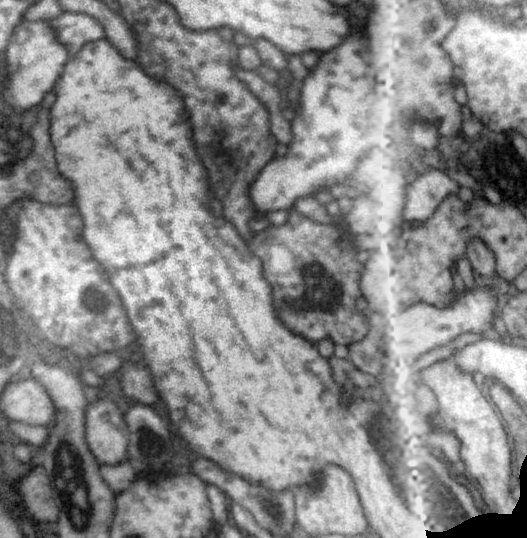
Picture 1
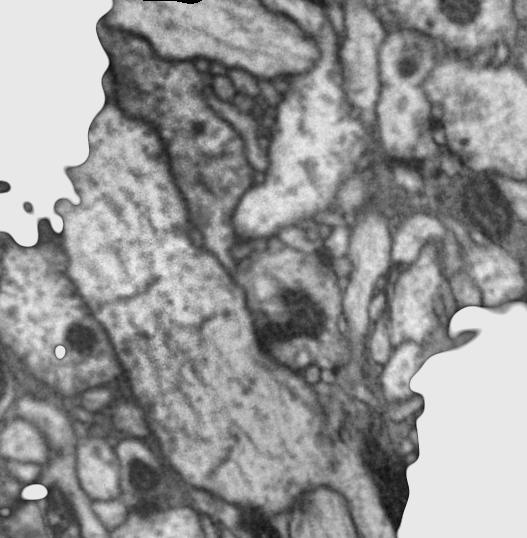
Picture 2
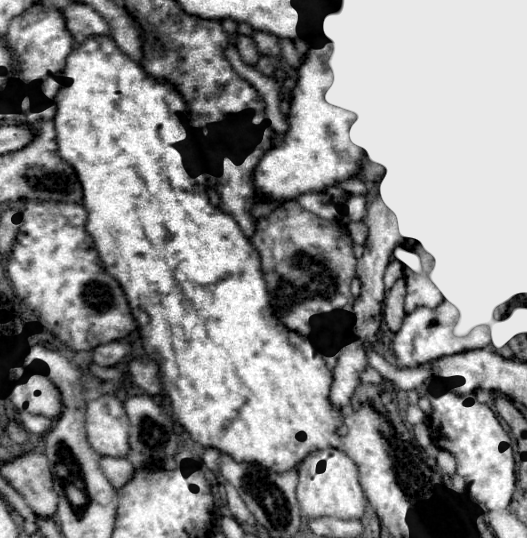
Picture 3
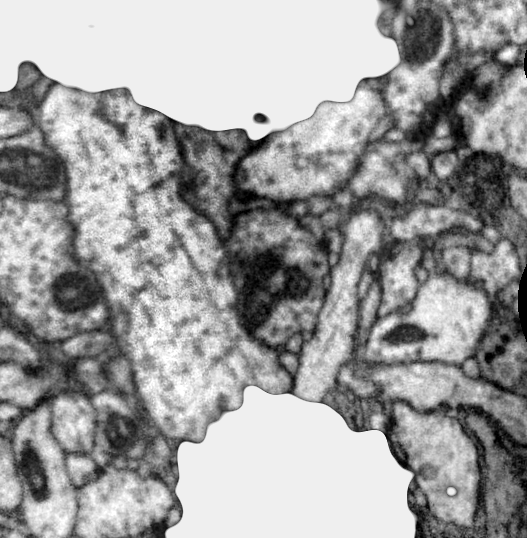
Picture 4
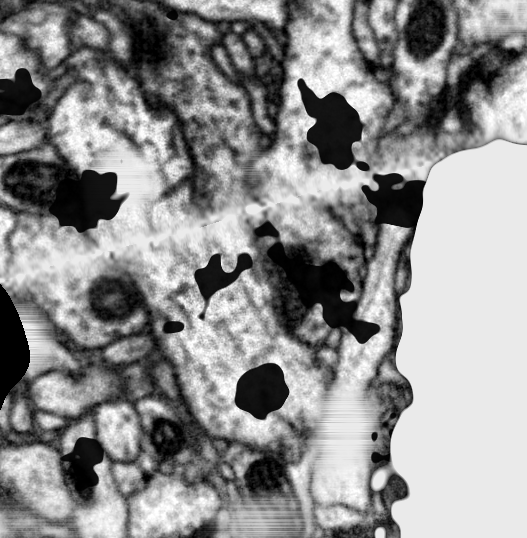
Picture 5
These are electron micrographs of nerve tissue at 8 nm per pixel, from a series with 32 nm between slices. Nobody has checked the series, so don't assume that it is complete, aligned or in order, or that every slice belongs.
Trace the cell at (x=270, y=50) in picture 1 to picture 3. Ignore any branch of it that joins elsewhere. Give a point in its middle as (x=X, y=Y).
(x=268, y=44)

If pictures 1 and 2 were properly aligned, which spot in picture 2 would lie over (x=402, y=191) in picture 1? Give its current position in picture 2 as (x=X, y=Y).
(x=388, y=234)

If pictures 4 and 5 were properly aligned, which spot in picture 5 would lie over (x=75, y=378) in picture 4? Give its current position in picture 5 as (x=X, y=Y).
(x=117, y=384)

